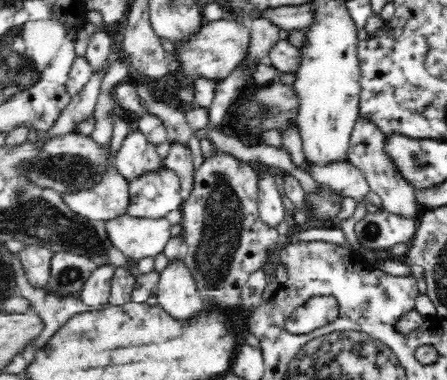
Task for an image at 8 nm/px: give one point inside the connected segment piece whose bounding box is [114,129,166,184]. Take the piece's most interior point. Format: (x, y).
(137, 156)

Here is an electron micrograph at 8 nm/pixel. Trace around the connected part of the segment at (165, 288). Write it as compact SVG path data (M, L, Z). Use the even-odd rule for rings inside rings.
M182 256L181 259L169 262L159 275L157 304L166 313L178 321L189 321L204 311L202 296L198 293L196 281L186 269Z

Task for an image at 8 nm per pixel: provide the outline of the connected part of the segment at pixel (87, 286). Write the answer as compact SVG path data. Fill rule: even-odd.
M112 265L96 267L96 270L91 272L90 278L84 282L84 286L80 290L80 301L91 309L106 304L114 270L115 268Z

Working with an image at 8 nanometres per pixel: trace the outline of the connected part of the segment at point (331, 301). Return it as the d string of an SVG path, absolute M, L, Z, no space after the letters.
M310 296L286 318L285 327L290 334L309 334L334 322L338 315L339 302L335 296Z

